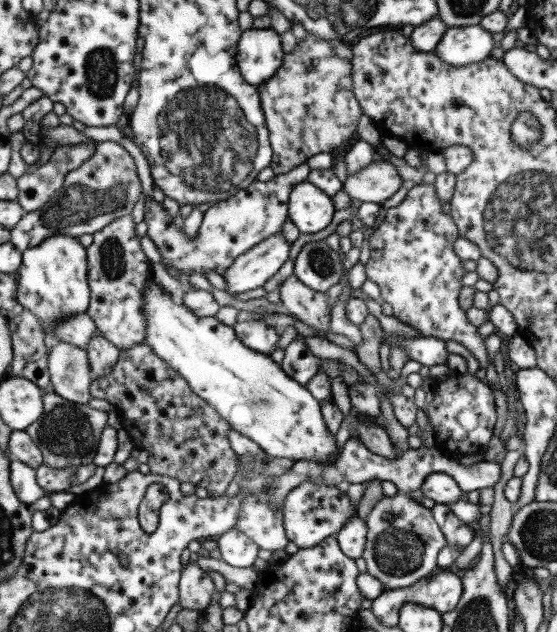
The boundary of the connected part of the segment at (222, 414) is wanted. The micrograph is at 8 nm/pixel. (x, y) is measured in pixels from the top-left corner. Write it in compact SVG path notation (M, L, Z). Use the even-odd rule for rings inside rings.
M153 282L147 284L147 286L143 288L143 294L141 295L143 295L143 307L141 307L141 309L146 321L145 340L143 340L143 342L155 355L157 355L159 359L163 360L168 366L171 366L181 377L184 377L185 381L189 384L191 391L212 407L219 417L222 420L225 420L231 428L238 431L241 435L248 437L251 441L254 441L264 451L264 453L271 458L285 457L285 459L292 459L292 461L305 460L322 465L331 463L335 464L335 461L330 462L328 459L336 455L337 447L335 446L334 437L325 427L325 422L323 421L323 417L321 417L321 413L319 411L319 404L302 385L299 385L296 381L293 381L293 379L289 379L289 377L283 373L279 364L273 362L271 358L269 358L269 355L245 348L245 346L243 346L237 338L235 338L233 327L221 324L216 317L197 317L193 315L191 310L185 308L183 303L181 303L181 305L175 305L175 303L171 301L170 295L164 293L162 288Z

